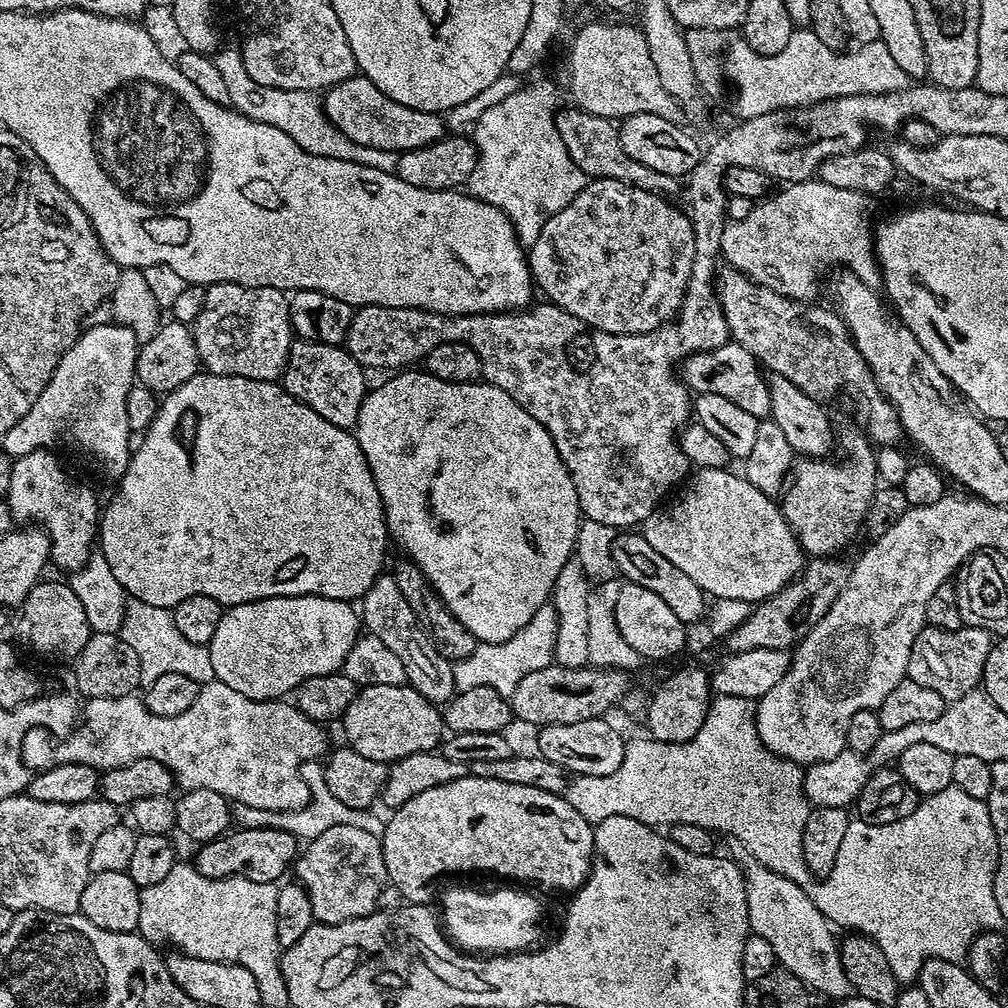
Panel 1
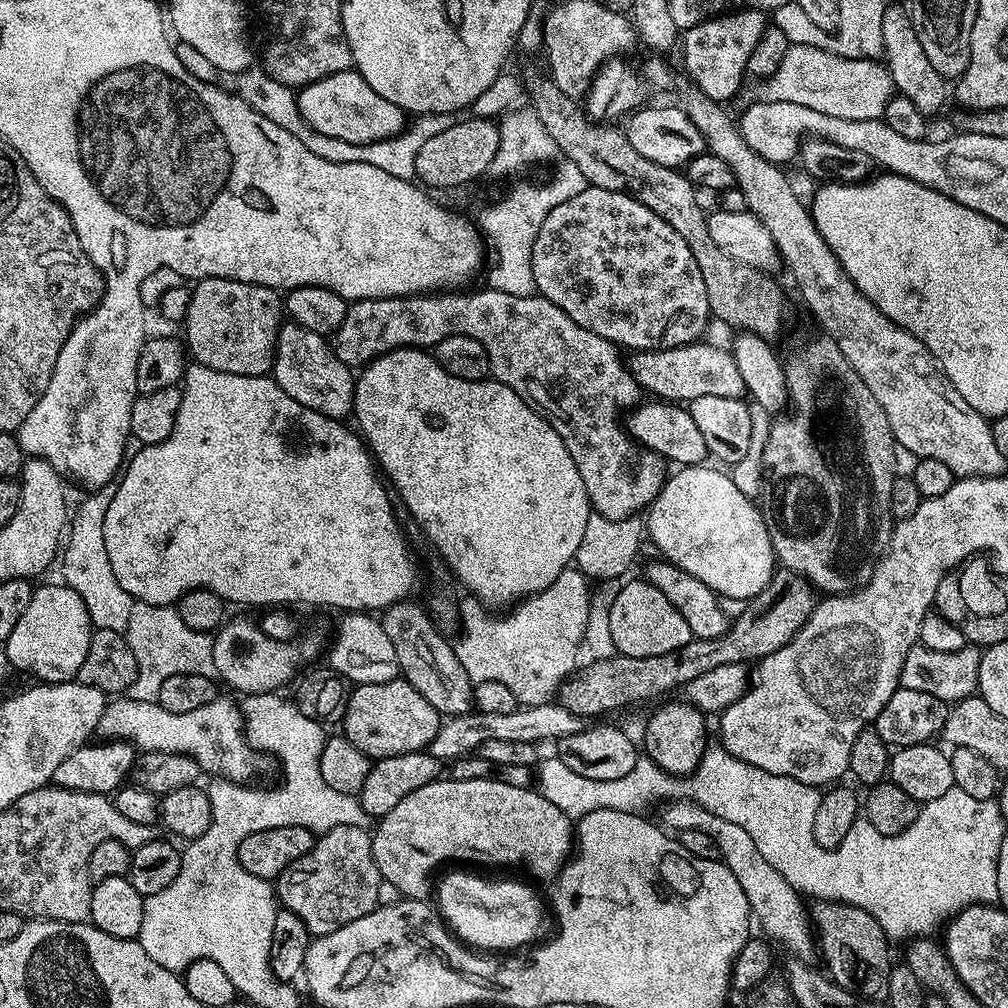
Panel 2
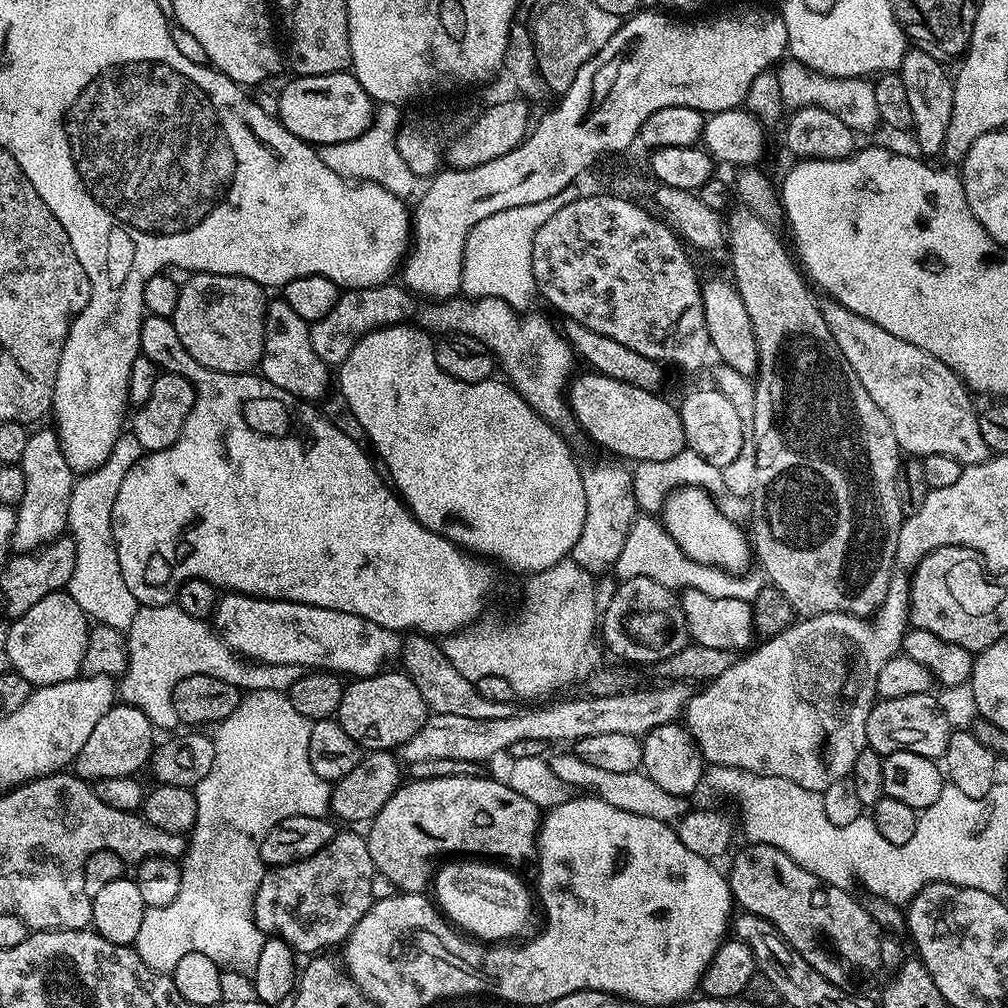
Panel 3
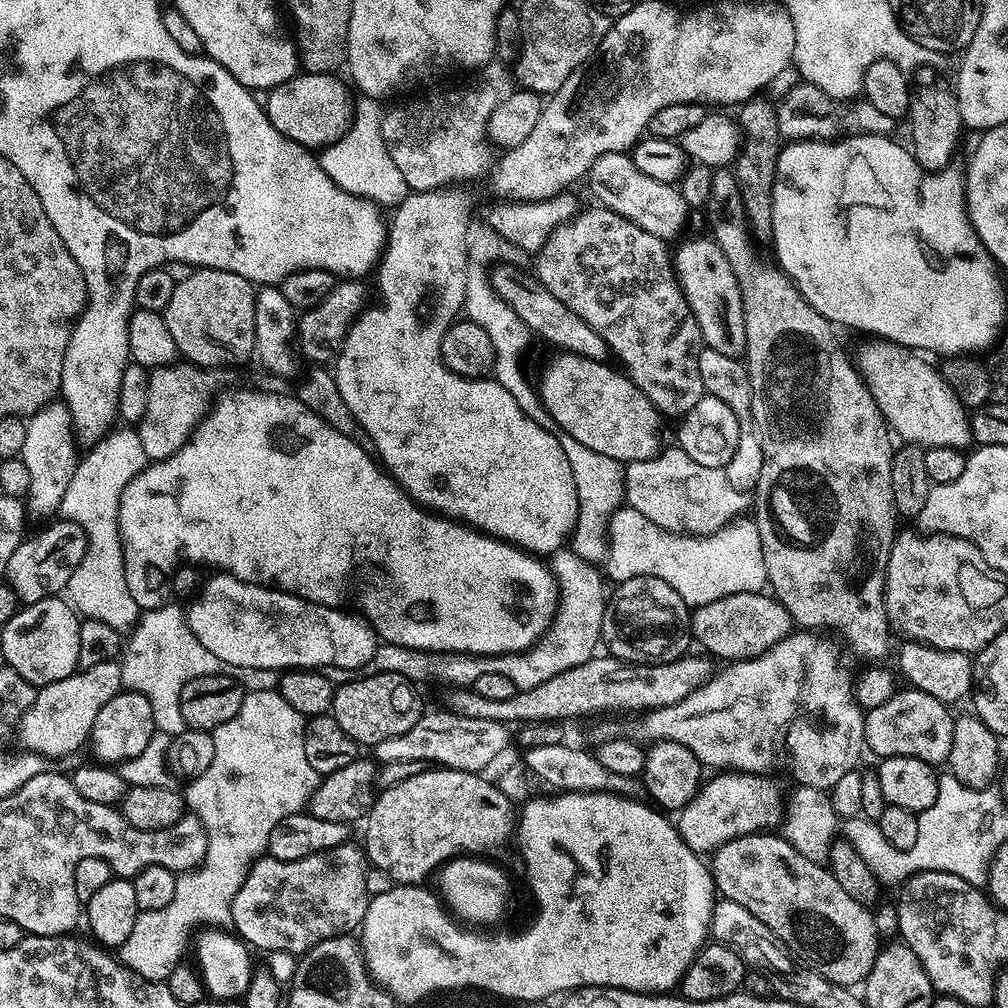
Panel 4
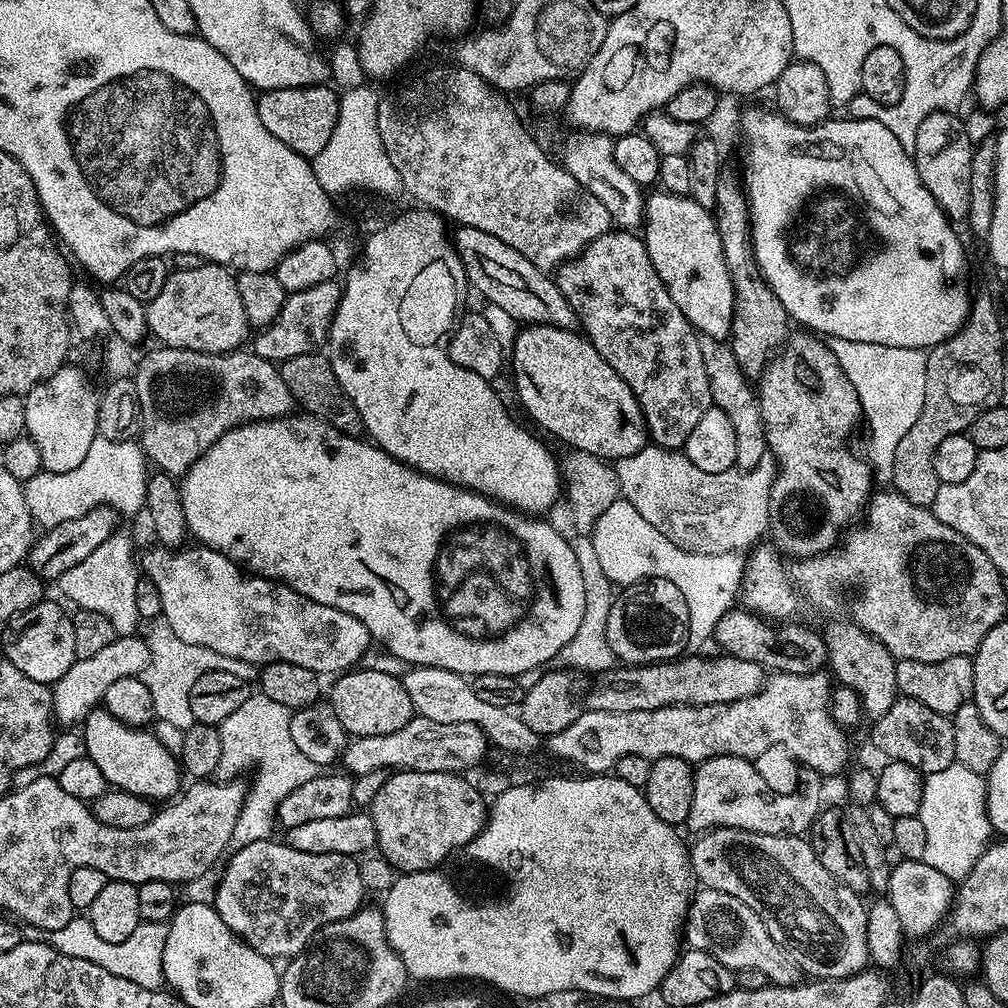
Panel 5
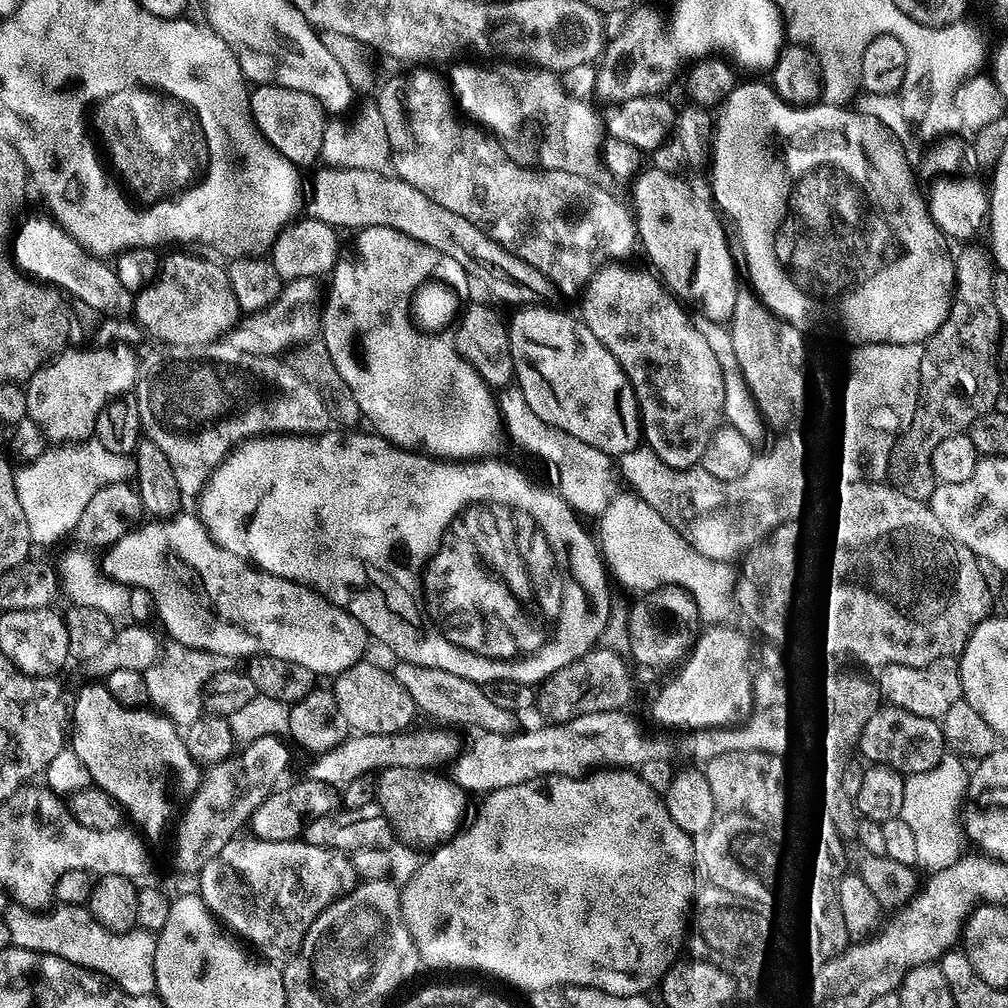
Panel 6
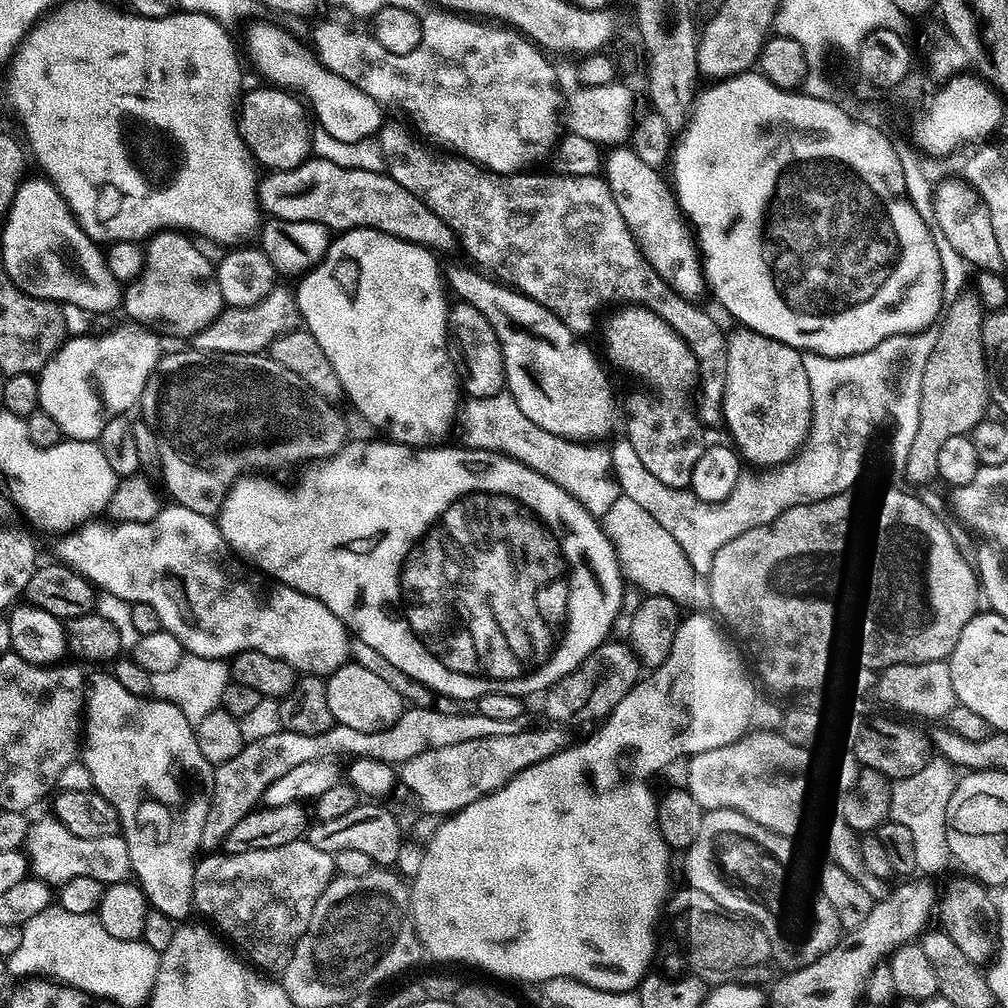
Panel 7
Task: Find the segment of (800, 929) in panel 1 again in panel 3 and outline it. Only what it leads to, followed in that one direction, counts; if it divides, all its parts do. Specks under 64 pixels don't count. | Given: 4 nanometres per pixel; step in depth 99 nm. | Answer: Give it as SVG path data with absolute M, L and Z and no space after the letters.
M575 751L560 752L556 757L551 757L552 773L562 778L569 789L583 790L585 793L599 796L601 800L610 802L618 810L626 810L630 814L642 814L646 818L654 818L663 824L672 824L688 815L689 801L683 796L668 794L643 770L627 772L626 774L613 774L610 770L601 770L598 766L590 766L590 762L582 762Z

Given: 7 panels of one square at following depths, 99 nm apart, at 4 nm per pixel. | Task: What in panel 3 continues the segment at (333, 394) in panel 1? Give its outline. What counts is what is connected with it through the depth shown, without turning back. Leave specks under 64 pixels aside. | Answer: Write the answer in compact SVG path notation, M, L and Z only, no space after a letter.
M283 298L267 301L264 310L264 349L258 372L265 380L286 390L298 400L320 402L329 395L330 368L322 362L322 358L318 358L318 354L314 354L309 321L298 318L298 314L294 314L294 309Z

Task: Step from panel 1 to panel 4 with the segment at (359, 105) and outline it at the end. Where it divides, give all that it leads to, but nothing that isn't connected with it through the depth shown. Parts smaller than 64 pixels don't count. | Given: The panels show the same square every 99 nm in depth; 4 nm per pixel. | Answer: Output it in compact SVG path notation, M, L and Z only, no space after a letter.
M301 71L267 93L268 121L286 138L298 142L309 150L323 150L338 142L352 125L354 96L348 93L349 85L339 80L339 75L327 72Z

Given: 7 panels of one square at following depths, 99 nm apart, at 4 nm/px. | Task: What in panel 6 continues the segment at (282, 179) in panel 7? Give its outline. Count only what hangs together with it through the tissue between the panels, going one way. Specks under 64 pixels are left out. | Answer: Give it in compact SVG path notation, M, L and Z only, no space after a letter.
M327 166L316 170L312 193L308 196L307 215L311 219L326 222L337 230L386 226L401 232L446 254L446 258L454 258L475 283L477 280L490 295L511 306L532 306L539 301L536 300L539 296L554 292L553 285L540 272L534 271L500 244L495 244L480 228L466 222L466 218L458 218L458 214L450 214L450 210L438 206L438 202L430 202L426 194L414 190L410 182L402 182L395 174Z

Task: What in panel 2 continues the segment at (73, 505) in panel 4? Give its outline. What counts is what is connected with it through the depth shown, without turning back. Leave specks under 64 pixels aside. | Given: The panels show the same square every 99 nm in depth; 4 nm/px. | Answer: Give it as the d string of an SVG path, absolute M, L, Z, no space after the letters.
M110 483L105 488L89 491L80 509L77 512L75 509L62 548L62 580L70 590L74 590L74 594L78 594L78 598L82 598L82 602L86 602L86 614L90 614L93 629L127 633L134 601L130 594L126 594L126 590L122 590L122 586L118 586L118 578L114 578L110 554L106 554L106 534L102 534L102 526L106 526L106 510L110 510L116 490L117 485Z

